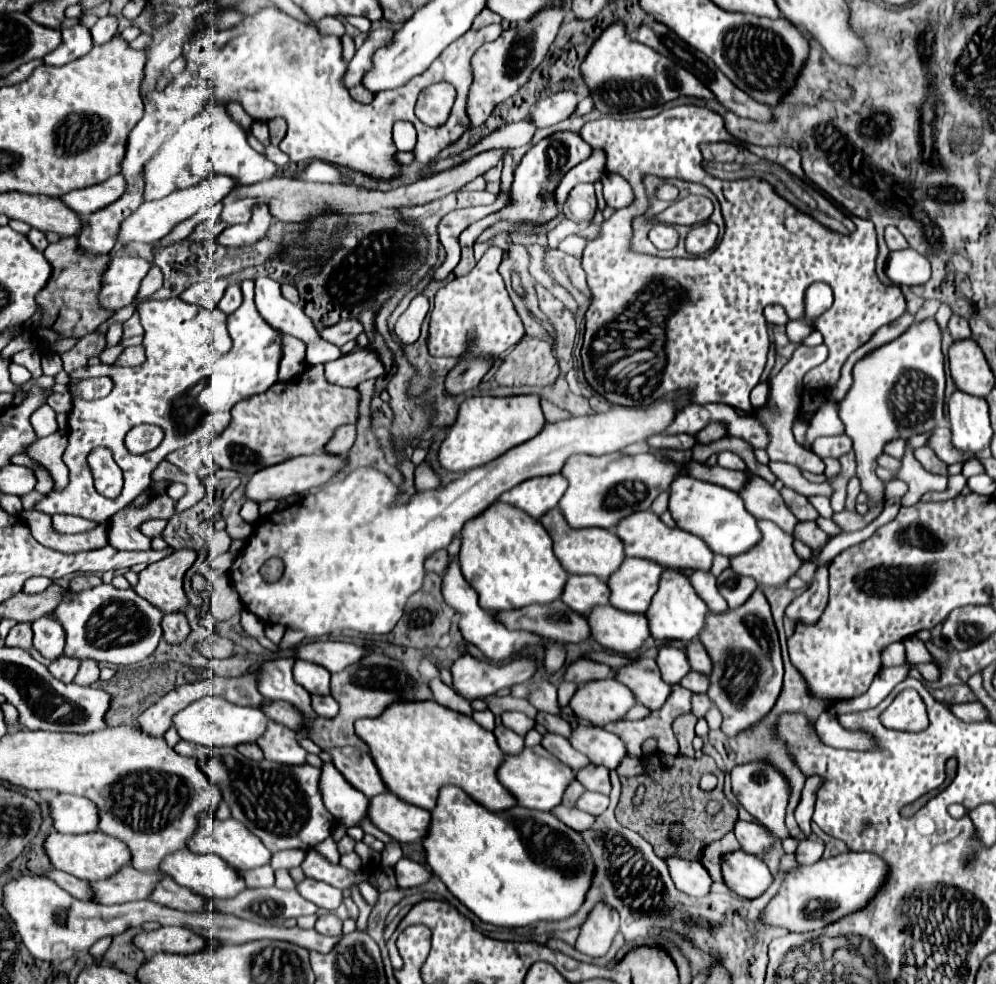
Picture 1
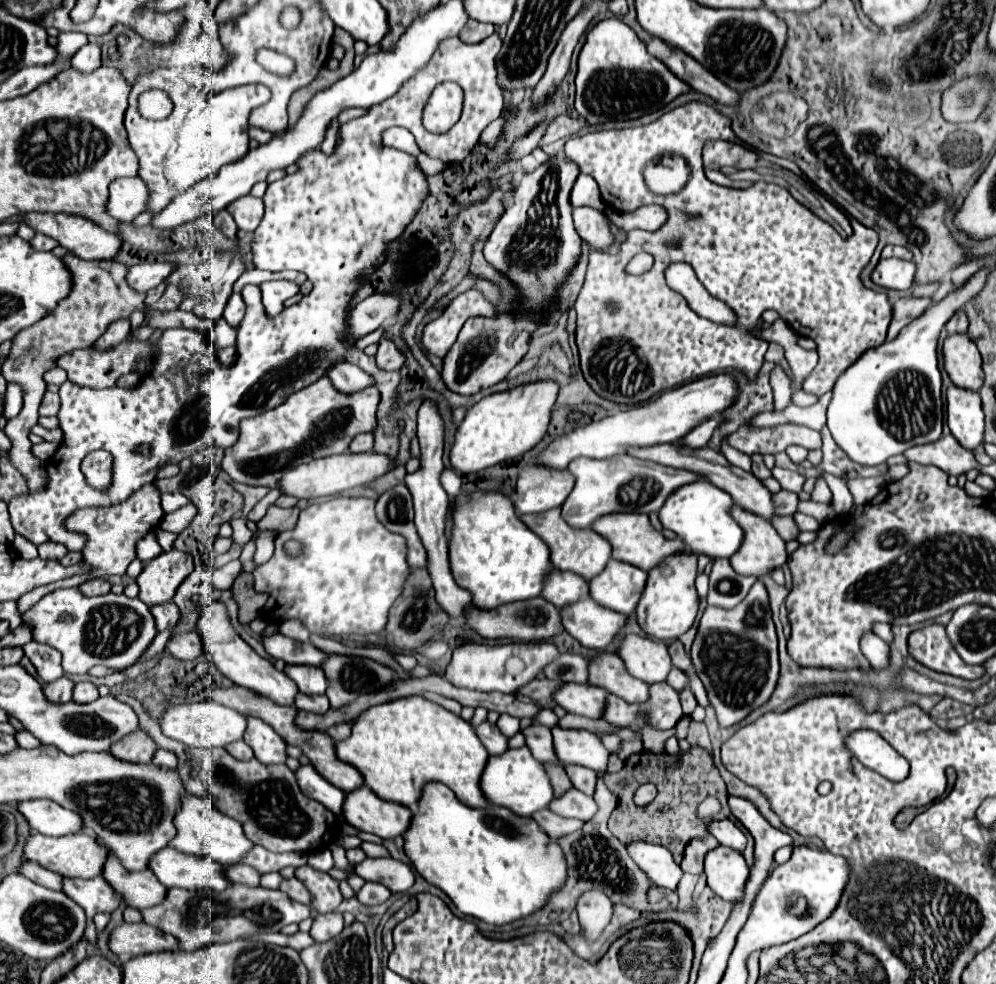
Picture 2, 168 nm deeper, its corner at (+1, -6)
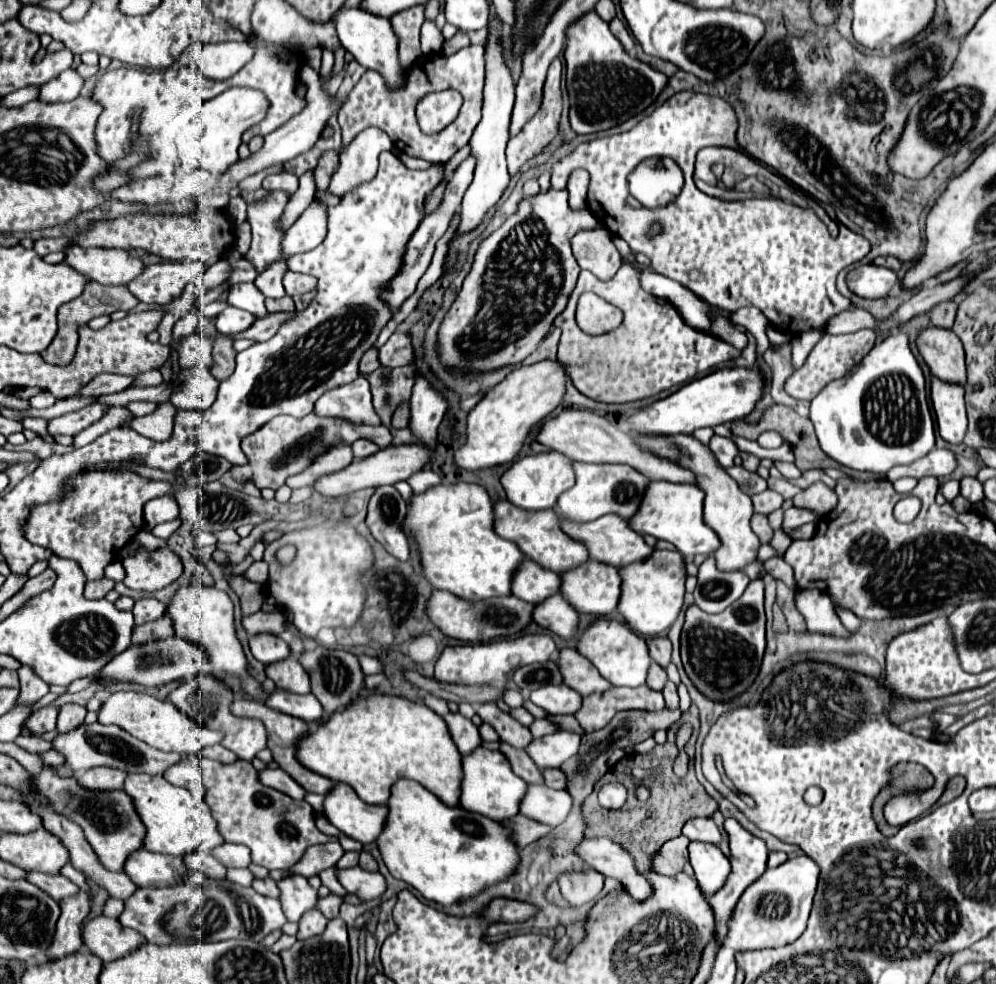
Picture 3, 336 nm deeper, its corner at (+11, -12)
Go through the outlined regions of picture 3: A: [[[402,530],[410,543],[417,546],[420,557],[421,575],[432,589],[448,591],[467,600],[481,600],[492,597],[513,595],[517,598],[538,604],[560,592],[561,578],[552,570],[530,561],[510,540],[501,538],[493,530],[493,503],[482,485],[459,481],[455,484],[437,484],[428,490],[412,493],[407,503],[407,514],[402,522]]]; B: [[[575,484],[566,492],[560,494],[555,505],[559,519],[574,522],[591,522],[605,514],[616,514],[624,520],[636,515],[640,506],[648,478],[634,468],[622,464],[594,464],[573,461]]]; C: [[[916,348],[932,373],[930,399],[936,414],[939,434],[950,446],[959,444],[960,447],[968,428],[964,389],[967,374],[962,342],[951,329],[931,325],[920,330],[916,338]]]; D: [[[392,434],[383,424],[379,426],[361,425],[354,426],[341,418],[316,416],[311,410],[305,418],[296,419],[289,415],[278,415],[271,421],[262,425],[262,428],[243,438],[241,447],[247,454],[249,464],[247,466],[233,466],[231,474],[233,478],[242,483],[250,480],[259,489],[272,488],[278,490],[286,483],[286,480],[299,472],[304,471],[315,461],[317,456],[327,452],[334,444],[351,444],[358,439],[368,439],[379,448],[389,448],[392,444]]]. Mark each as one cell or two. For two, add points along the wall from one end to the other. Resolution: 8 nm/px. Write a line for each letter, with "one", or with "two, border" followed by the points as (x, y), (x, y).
A: two, border (524, 556), (511, 575), (511, 594)
B: one
C: two, border (932, 375), (948, 381), (963, 385)
D: one

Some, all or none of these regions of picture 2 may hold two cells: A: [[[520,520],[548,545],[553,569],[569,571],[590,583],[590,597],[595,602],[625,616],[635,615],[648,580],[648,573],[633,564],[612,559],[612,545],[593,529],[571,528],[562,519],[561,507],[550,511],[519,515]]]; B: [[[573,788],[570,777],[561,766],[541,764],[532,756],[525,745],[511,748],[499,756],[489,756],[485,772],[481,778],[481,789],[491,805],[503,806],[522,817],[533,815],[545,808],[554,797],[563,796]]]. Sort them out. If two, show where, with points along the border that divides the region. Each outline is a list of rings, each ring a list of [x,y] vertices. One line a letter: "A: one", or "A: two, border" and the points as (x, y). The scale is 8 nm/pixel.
A: two, border (611, 558), (601, 571), (588, 580)
B: two, border (545, 765), (550, 781), (555, 796)

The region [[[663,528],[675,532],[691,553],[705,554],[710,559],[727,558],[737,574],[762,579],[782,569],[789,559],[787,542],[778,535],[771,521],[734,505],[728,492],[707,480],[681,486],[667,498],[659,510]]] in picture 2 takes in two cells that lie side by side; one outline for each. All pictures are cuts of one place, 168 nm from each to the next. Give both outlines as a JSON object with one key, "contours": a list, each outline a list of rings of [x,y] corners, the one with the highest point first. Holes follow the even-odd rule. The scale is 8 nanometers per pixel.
{"contours":[[[[707,480],[681,486],[667,498],[659,510],[663,528],[675,532],[691,553],[705,554],[710,559],[730,559],[743,546],[744,530],[733,518],[734,500],[728,492],[718,489]]],[[[734,505],[732,513],[734,520],[737,520],[744,530],[743,546],[729,559],[733,570],[741,576],[762,579],[763,576],[770,575],[772,571],[782,569],[789,559],[788,551],[786,551],[787,542],[778,535],[778,531],[772,526],[771,521],[762,519],[736,505]]]]}

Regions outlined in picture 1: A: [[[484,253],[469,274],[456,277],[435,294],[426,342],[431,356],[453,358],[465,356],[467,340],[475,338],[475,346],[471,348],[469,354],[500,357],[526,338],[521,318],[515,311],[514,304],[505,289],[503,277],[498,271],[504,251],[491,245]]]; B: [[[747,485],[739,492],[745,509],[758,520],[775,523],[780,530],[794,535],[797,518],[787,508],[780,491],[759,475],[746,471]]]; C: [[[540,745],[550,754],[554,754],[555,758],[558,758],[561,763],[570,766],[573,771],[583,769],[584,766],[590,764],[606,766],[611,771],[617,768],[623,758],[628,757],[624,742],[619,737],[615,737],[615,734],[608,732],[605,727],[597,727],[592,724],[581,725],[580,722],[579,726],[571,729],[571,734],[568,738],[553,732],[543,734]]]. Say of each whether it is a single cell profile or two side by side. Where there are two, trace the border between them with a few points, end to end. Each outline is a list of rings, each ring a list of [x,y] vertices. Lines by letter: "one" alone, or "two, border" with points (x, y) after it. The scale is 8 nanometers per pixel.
A: one
B: one
C: two, border (568, 738), (567, 741), (580, 751), (590, 763)

